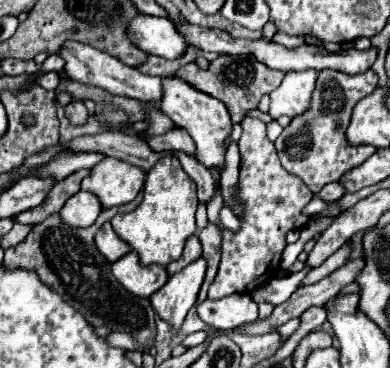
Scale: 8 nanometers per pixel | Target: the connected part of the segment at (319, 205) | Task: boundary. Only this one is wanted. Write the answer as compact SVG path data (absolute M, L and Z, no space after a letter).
M316 194L313 196L310 204L304 208L304 216L312 216L312 214L318 214L326 210L331 203L327 203L319 198Z

